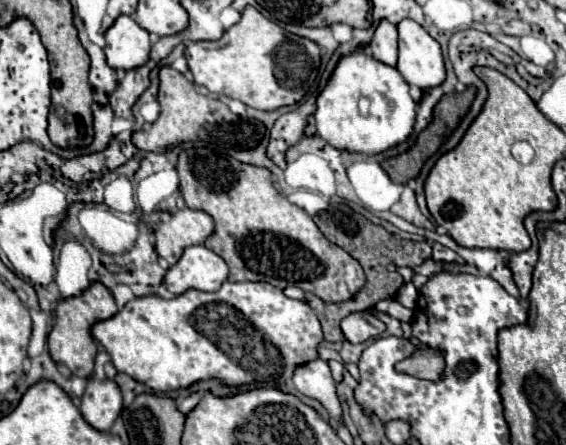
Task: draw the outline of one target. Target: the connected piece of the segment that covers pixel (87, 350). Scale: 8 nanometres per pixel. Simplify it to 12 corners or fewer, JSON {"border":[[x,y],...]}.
{"border":[[99,282],[61,300],[47,340],[53,362],[89,378],[93,324],[117,314]]}

